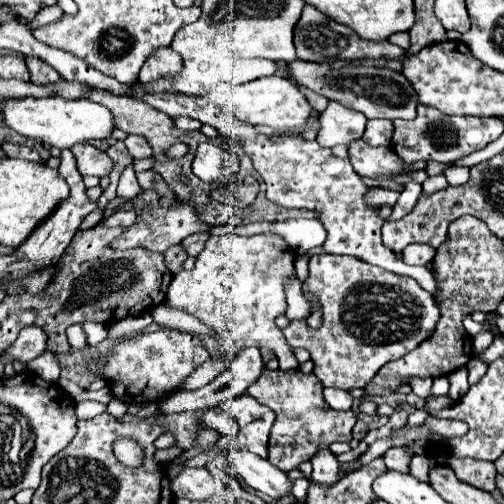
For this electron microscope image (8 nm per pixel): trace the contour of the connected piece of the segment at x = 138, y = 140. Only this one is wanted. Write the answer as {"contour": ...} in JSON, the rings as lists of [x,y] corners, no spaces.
{"contour":[[[128,134],[128,138],[124,140],[126,148],[130,150],[130,154],[138,160],[138,158],[148,158],[152,156],[152,148],[150,144],[142,138],[142,136],[136,136],[136,134]]]}

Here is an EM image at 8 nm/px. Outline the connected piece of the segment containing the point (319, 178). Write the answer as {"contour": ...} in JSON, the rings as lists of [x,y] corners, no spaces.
{"contour":[[[244,124],[244,132],[240,132],[240,136],[236,136],[236,142],[244,146],[246,154],[252,158],[256,172],[262,176],[262,180],[266,182],[266,196],[268,200],[272,200],[278,206],[286,206],[286,208],[304,208],[304,210],[314,210],[320,216],[320,222],[326,228],[326,242],[322,244],[324,252],[330,254],[348,254],[348,256],[356,256],[368,264],[380,266],[388,272],[396,272],[396,274],[410,274],[410,266],[406,266],[404,262],[398,262],[398,258],[388,252],[388,248],[384,248],[382,240],[380,240],[380,228],[382,228],[382,220],[378,218],[378,210],[372,210],[364,204],[362,196],[368,190],[368,186],[360,180],[360,176],[352,170],[352,164],[348,160],[348,150],[346,146],[334,146],[334,148],[322,148],[318,142],[308,142],[302,136],[264,136],[258,134],[250,124]]]}

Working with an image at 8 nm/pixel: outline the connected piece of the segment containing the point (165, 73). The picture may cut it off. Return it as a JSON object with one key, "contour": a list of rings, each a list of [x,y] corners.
{"contour":[[[158,48],[150,60],[144,64],[144,68],[140,70],[140,82],[142,84],[150,84],[154,80],[160,78],[168,78],[172,80],[176,76],[176,72],[182,70],[182,60],[180,54],[176,54],[172,48]]]}

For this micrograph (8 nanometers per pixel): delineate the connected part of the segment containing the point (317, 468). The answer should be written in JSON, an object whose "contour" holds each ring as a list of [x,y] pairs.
{"contour":[[[320,448],[314,456],[312,456],[312,478],[314,482],[322,482],[322,484],[334,484],[338,482],[338,470],[340,464],[336,460],[336,456],[330,452],[330,448]]]}

